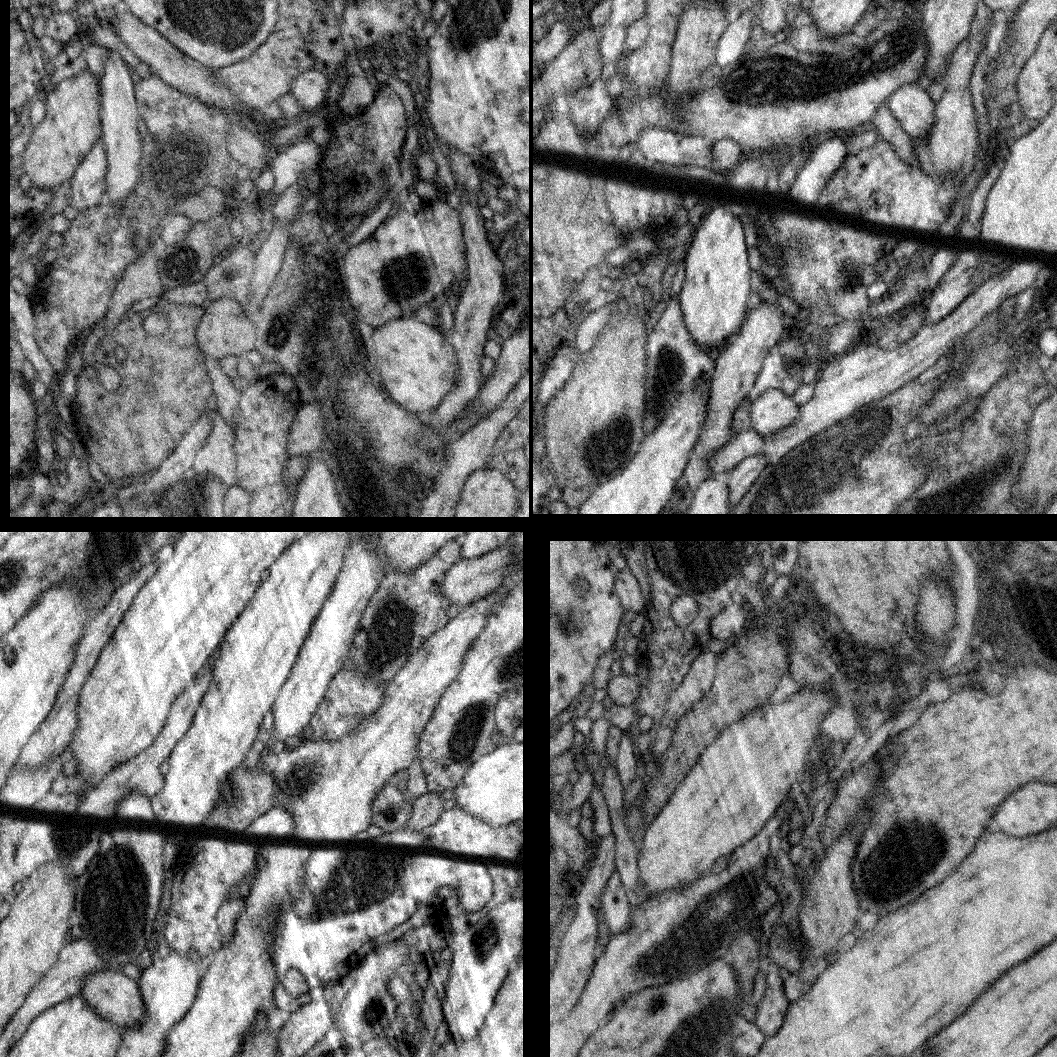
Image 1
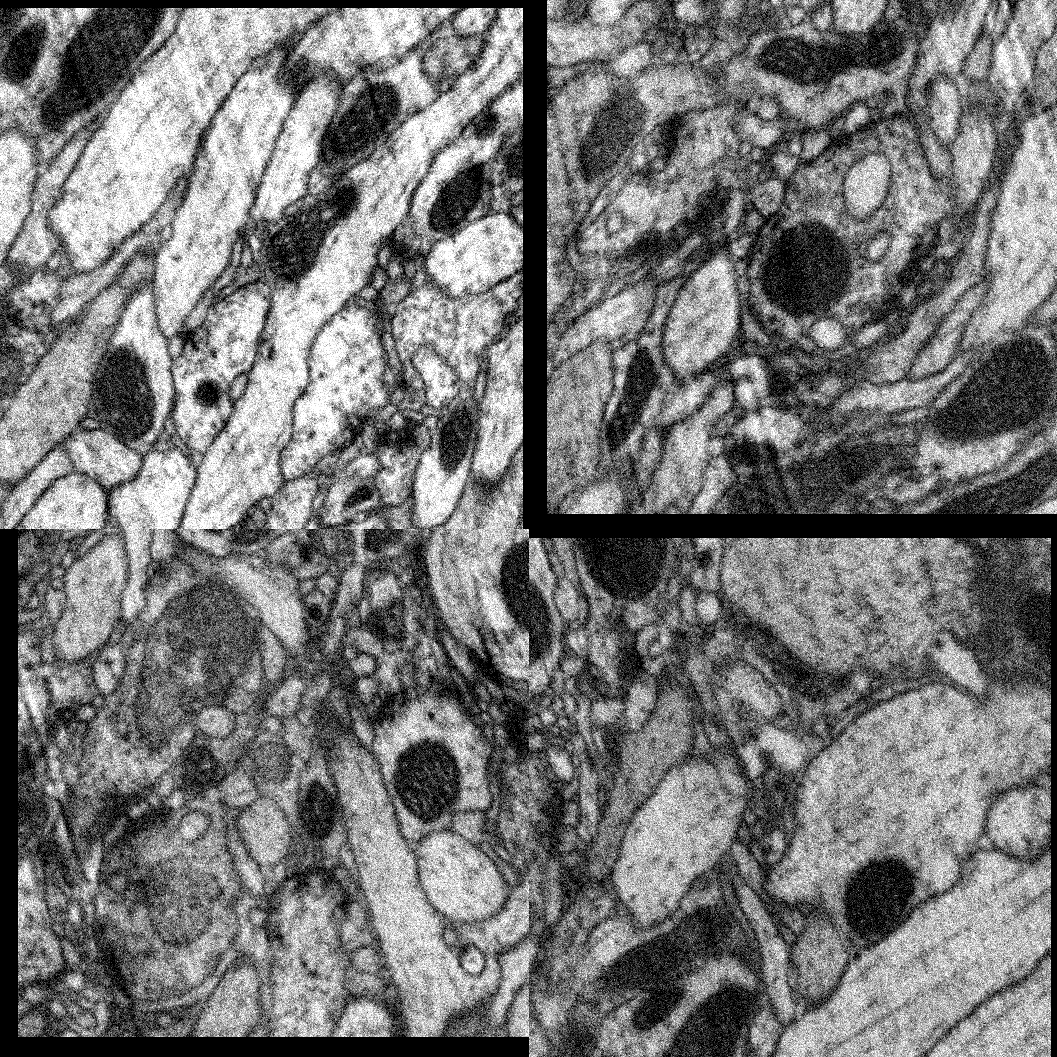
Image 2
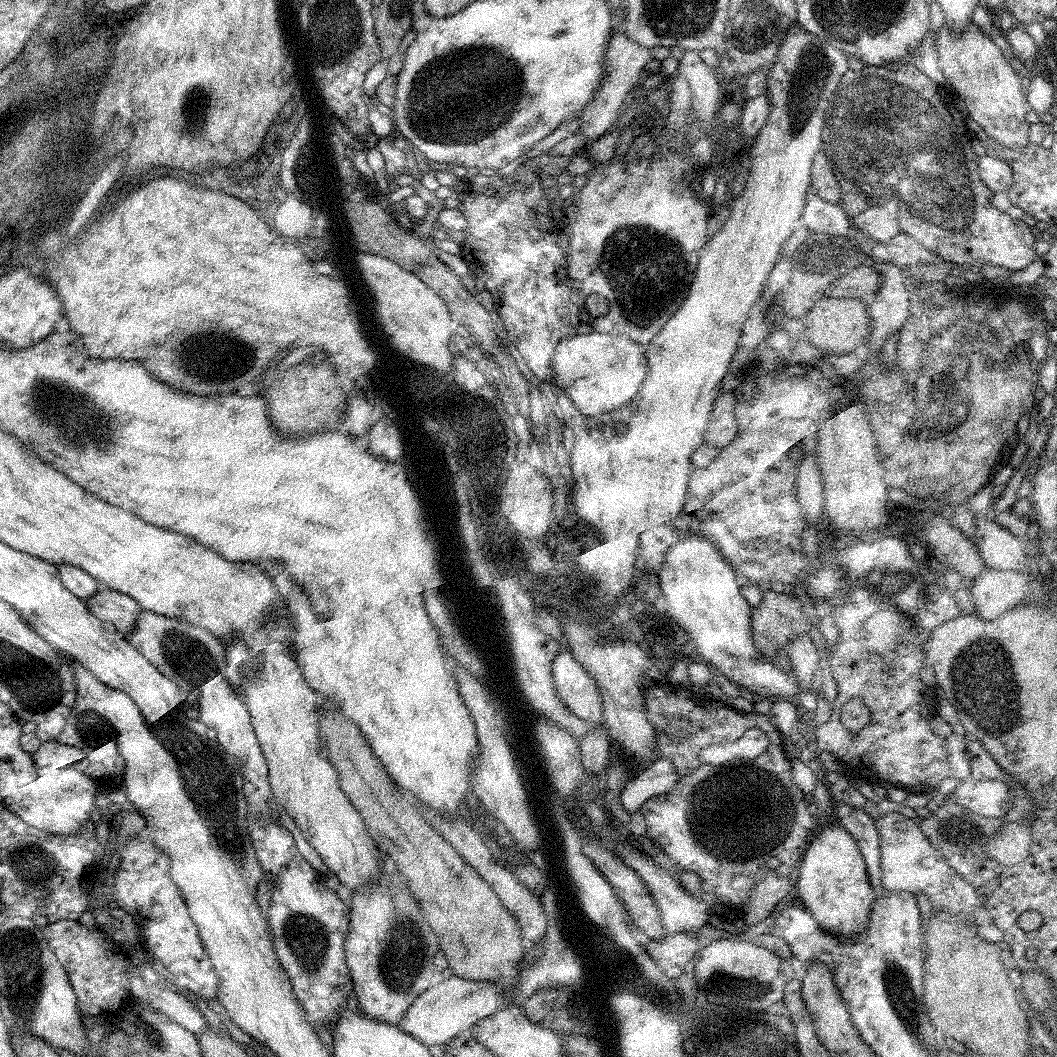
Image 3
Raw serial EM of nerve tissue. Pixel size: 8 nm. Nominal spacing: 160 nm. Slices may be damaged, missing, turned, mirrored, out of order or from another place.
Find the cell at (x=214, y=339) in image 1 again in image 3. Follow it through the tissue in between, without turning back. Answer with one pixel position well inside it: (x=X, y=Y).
(x=837, y=324)

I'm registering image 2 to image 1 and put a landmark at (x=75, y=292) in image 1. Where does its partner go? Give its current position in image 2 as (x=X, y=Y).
(x=98, y=793)

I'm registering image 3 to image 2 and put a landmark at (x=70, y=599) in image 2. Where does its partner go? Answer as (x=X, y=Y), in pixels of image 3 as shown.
(x=1027, y=110)

